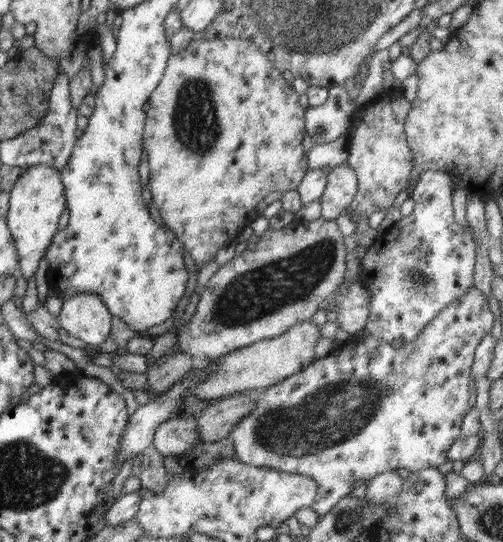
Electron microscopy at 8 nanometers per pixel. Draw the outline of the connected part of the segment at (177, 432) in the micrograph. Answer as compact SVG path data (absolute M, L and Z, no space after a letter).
M175 414L156 429L153 445L162 457L180 458L201 441L197 419Z

